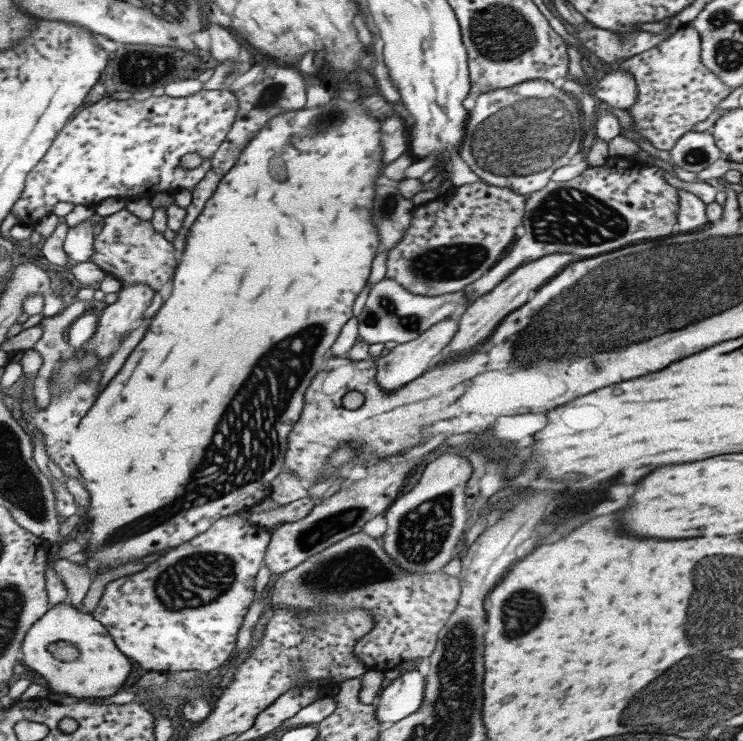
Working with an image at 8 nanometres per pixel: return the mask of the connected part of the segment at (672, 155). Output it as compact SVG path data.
M687 131L676 141L672 149L667 151L669 160L687 172L701 172L716 160L724 157L715 146L712 135L704 131Z

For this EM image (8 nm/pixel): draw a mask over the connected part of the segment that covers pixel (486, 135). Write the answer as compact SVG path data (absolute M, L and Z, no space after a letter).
M539 79L511 88L498 88L481 93L476 98L459 154L487 184L509 188L517 194L530 195L550 184L556 168L567 166L583 154L583 138L587 138L588 122L579 97L568 94L551 81Z

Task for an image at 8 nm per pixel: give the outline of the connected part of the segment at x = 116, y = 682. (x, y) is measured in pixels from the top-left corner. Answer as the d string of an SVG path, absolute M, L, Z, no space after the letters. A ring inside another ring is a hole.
M69 601L56 604L50 608L47 614L30 628L23 643L23 654L24 663L45 678L46 689L74 698L105 699L115 696L115 694L123 691L123 684L133 670L132 659L118 647L118 643L115 642L108 628L103 626L103 623L99 622L94 614L81 612L81 609L73 606ZM69 644L77 648L78 657L68 662L59 660L59 654L63 654L65 652L63 648L67 648Z

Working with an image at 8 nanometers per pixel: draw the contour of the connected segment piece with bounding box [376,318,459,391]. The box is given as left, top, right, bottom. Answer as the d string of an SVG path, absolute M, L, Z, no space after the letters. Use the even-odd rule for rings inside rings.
M451 318L445 319L442 323L434 324L419 338L411 342L405 342L405 344L398 344L396 348L389 350L386 356L377 358L377 380L380 382L380 385L388 391L397 390L425 374L425 371L433 367L437 355L441 355L443 349L451 344L451 338L457 332L459 332L459 322L451 320Z

